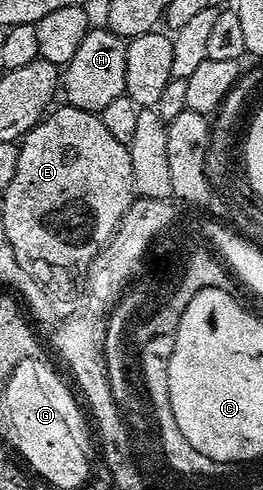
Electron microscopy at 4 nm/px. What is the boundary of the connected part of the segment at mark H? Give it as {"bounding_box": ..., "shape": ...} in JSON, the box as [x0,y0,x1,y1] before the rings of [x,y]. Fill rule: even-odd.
{"bounding_box":[61,26,127,112],"shape":[[[106,26],[92,27],[85,34],[81,46],[77,46],[77,54],[62,69],[61,92],[67,95],[66,103],[77,110],[103,112],[113,98],[124,95],[125,86],[125,58],[127,46],[124,37],[118,36]]]}

